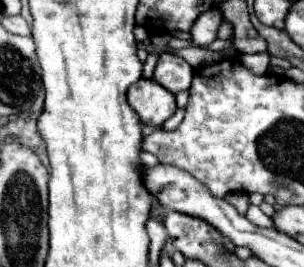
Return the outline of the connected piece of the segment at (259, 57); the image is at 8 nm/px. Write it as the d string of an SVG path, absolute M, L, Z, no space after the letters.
M267 52L260 54L245 54L242 56L242 64L253 73L262 75L268 70L270 55Z

